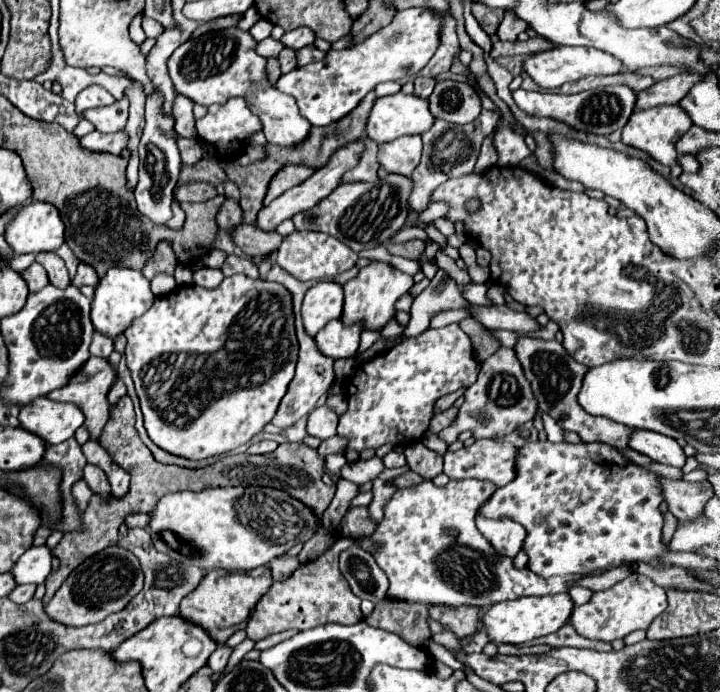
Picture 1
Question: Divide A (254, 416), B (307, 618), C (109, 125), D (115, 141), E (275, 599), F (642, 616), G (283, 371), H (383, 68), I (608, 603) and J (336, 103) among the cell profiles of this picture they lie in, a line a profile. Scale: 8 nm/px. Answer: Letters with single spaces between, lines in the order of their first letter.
A G
B E
C
D
F I
H J

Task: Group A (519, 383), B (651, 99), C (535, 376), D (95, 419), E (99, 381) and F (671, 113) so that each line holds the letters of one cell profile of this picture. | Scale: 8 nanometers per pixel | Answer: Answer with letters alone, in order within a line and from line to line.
A
B
C
D E
F

